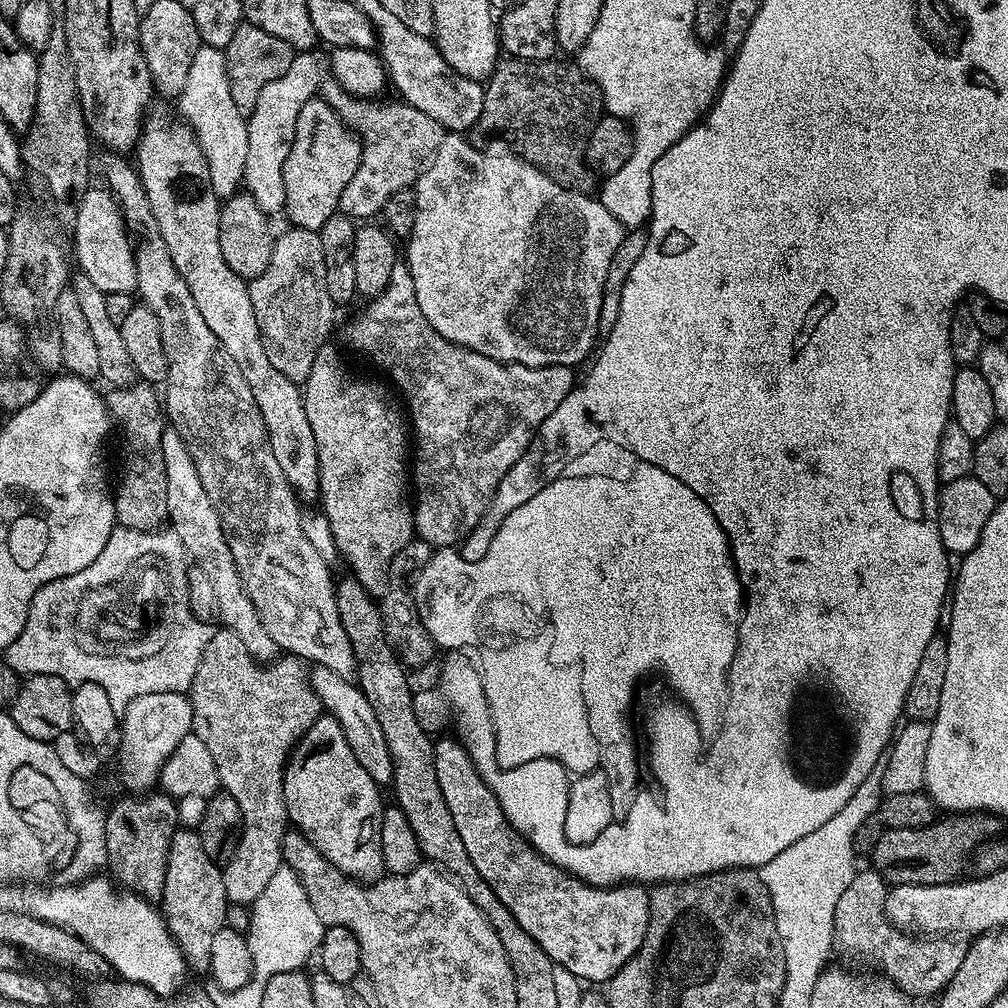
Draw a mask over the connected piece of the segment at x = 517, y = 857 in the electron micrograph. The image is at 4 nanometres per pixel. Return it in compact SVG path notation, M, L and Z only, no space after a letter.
M437 739L432 745L432 757L434 774L438 774L438 786L442 790L446 810L450 810L450 818L454 818L454 827L462 838L462 846L466 846L466 854L470 854L470 862L474 862L478 874L482 874L486 886L498 894L502 906L506 906L506 910L518 918L518 926L522 926L522 930L526 930L526 934L530 934L530 938L534 938L534 942L546 950L553 965L570 970L570 974L574 974L580 981L588 983L589 980L592 983L589 985L600 986L611 980L614 974L618 974L618 970L622 970L622 966L626 966L626 962L630 962L638 946L642 946L642 938L646 938L646 926L650 922L649 889L635 882L599 888L554 866L528 843L522 833L514 830L498 798L490 786L486 786L459 740Z

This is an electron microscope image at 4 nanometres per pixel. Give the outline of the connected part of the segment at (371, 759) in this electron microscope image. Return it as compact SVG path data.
M319 666L311 669L310 679L314 694L320 699L321 709L334 717L342 728L342 734L346 734L346 742L350 742L350 750L354 758L358 758L358 766L362 766L362 770L370 774L374 783L381 786L391 785L392 763L386 738L382 738L382 726L378 726L378 718L374 718L374 710L370 710L370 702L366 702L359 686Z

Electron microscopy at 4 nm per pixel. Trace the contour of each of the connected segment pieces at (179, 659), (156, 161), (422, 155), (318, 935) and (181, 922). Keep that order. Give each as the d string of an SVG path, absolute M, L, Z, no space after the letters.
M121 526L113 528L106 546L102 548L102 554L94 558L96 566L90 562L90 570L84 570L84 574L63 576L36 591L30 602L26 626L22 634L18 634L18 638L14 638L14 642L2 653L2 659L15 671L24 668L20 674L24 678L56 672L64 672L66 677L68 672L88 672L88 668L92 668L92 656L100 656L100 672L108 672L108 684L116 684L116 676L124 676L124 680L120 680L124 688L120 688L120 700L116 700L116 704L122 704L125 708L131 700L142 694L187 693L194 682L194 674L198 674L200 659L214 631L213 625L203 624L195 616L191 603L185 608L74 608L74 598L78 598L84 588L116 578L132 562L132 556L140 556L150 546L154 550L154 544L156 538L150 540L150 531Z
M168 112L151 113L150 119L143 125L140 139L134 149L134 167L140 175L146 198L150 202L150 210L158 222L158 230L166 242L166 250L174 262L174 270L182 276L182 282L190 286L190 294L198 306L206 326L214 332L214 338L234 358L234 366L242 370L242 378L246 378L246 386L250 386L250 394L254 394L254 402L262 414L262 422L270 438L270 450L274 450L274 458L282 469L286 482L292 487L301 501L315 501L320 494L318 478L318 452L314 442L314 432L310 430L310 421L306 419L304 398L297 381L286 378L275 368L270 358L266 358L266 346L262 342L262 334L258 330L258 318L254 318L254 306L250 306L248 293L249 281L243 280L222 258L222 248L218 246L218 230L220 229L221 201L213 194L208 182L206 158L200 149L196 135L187 124L174 118Z
M335 82L323 85L322 99L352 129L360 145L360 161L346 190L342 190L339 211L359 218L372 218L383 213L386 198L398 194L398 190L412 188L421 169L428 163L429 157L442 142L446 130L430 114L422 114L414 106L403 102L396 104L376 104L380 102L361 102L344 87Z
M280 867L274 878L270 878L266 890L262 890L262 894L258 894L258 898L250 905L250 913L253 929L268 928L268 932L261 936L247 937L254 972L261 981L274 978L274 974L279 972L295 972L311 956L313 959L322 942L326 925L320 921L318 914L314 914L314 906L310 906L306 890L302 890L300 879L292 868Z
M185 826L177 827L174 838L170 838L170 854L166 858L166 886L162 897L162 920L168 923L167 935L174 938L179 946L180 953L184 955L185 965L196 972L207 973L211 966L210 950L213 947L214 934L218 934L225 925L229 907L228 895L226 894L226 882L221 865L206 854L202 846L202 838L199 831L192 832Z

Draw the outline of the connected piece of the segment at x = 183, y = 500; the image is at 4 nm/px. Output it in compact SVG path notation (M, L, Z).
M171 426L165 427L162 434L161 450L166 470L167 523L171 531L178 534L185 553L191 557L194 564L196 559L201 574L208 579L208 588L212 591L212 600L216 603L217 614L220 615L219 623L234 630L234 634L238 634L238 639L242 641L242 646L246 646L246 650L258 662L277 659L278 649L274 638L270 638L266 626L262 626L262 618L258 618L258 610L254 610L254 602L250 602L250 594L246 594L242 578L234 566L234 554L230 554L230 546L226 546L218 510L214 510L210 494L206 494L202 487L202 478L198 478L198 470L194 466L194 460L190 458L190 452L186 450L185 443Z

